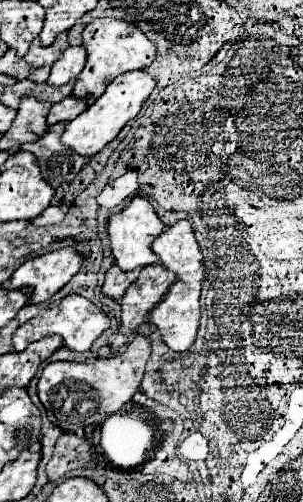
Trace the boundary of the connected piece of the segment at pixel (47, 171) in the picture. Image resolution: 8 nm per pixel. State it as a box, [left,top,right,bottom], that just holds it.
[17,123,87,189]

